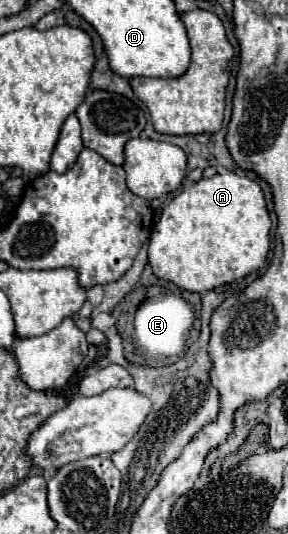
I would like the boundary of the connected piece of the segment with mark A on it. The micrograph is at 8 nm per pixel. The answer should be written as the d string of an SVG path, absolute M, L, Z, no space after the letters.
M221 171L209 179L193 183L189 189L183 189L163 207L159 221L151 231L147 257L153 273L159 279L171 281L183 291L201 293L231 283L235 279L243 279L247 273L253 273L259 267L263 267L271 245L269 231L271 231L271 219L265 207L261 187L247 177Z

